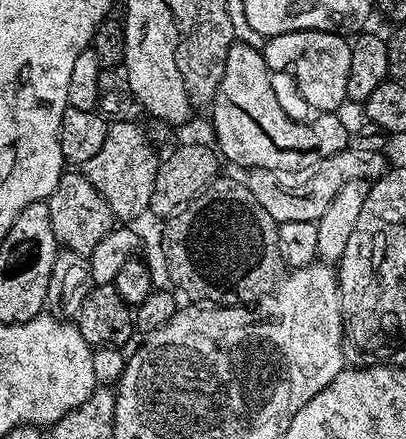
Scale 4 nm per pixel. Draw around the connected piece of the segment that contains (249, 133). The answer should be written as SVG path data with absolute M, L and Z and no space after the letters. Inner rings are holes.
M233 42L230 53L226 53L226 69L222 69L222 81L218 81L216 96L210 104L212 127L216 130L216 143L219 154L230 162L237 163L243 169L282 169L283 171L301 171L313 167L334 153L347 151L350 147L350 127L347 127L336 113L320 113L313 123L295 123L284 112L280 99L276 96L276 87L272 84L273 72L269 71L264 60L263 50L248 43Z

